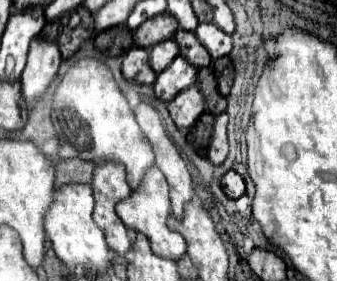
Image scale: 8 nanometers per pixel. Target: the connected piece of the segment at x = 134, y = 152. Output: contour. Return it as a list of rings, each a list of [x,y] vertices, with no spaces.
[[[92,56],[78,58],[64,74],[52,98],[52,122],[60,138],[58,158],[78,156],[90,162],[116,158],[126,168],[130,188],[136,188],[146,168],[154,164],[152,146],[136,124],[134,112],[120,92],[110,68]]]

